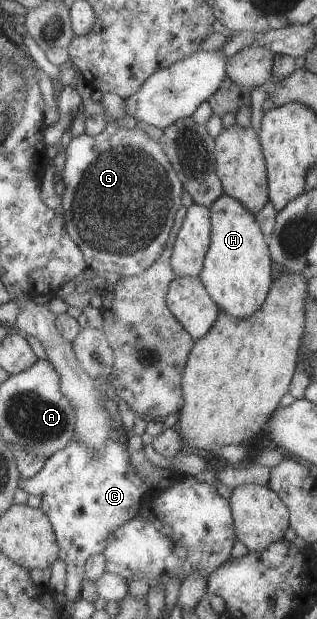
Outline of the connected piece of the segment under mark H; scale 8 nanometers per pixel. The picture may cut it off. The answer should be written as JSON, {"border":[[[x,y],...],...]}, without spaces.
{"border":[[[221,194],[209,207],[210,244],[198,278],[217,308],[236,318],[259,309],[271,285],[271,259],[267,240],[254,215],[234,197]]]}

